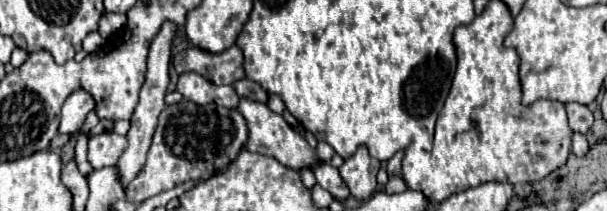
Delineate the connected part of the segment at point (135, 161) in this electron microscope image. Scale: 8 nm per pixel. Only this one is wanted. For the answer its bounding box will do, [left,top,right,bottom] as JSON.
[116,21,178,189]

